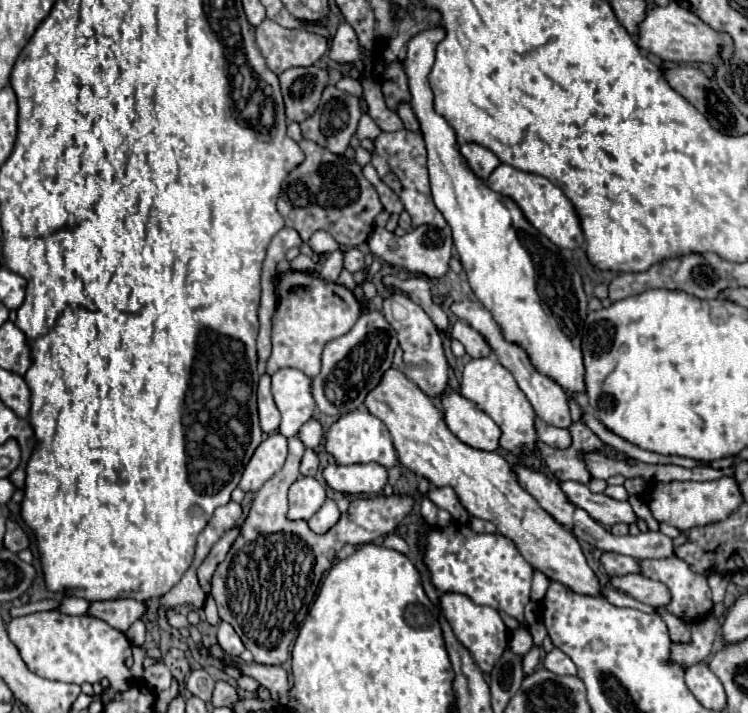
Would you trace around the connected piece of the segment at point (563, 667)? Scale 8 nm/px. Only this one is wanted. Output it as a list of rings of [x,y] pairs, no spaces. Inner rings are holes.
[[[554,648],[552,652],[546,654],[544,668],[550,670],[550,672],[554,672],[554,674],[560,674],[560,676],[564,676],[564,674],[576,674],[576,664],[562,650],[558,650],[558,648]]]

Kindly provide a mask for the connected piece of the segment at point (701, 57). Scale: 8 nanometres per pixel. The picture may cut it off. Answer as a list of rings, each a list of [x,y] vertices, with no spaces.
[[[670,2],[666,8],[654,6],[646,10],[642,24],[638,24],[638,46],[666,62],[712,62],[728,60],[732,56],[732,38],[728,34],[712,30],[708,24],[698,20],[690,10]]]

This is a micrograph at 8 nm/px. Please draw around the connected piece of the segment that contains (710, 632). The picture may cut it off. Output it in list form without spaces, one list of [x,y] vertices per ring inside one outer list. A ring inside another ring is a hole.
[[[704,616],[702,620],[692,624],[690,642],[672,642],[670,658],[682,668],[690,668],[690,664],[704,662],[712,652],[712,642],[718,632],[718,620],[714,616]]]

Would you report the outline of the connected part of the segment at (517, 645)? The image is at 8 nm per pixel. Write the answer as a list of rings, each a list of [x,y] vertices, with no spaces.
[[[520,628],[520,630],[514,630],[512,634],[510,634],[510,644],[508,644],[508,648],[514,652],[514,654],[520,654],[520,656],[524,656],[530,648],[532,648],[532,636],[530,636],[530,632],[526,630],[526,628]]]

